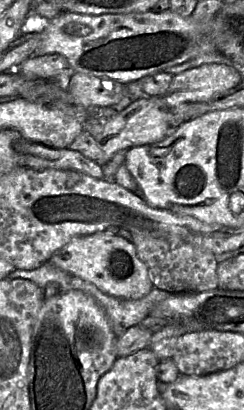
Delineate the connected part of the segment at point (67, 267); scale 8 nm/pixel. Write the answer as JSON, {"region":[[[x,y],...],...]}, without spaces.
{"region":[[[97,232],[76,237],[53,254],[48,262],[117,298],[140,299],[154,287],[147,266],[138,257],[134,243],[119,235]]]}

